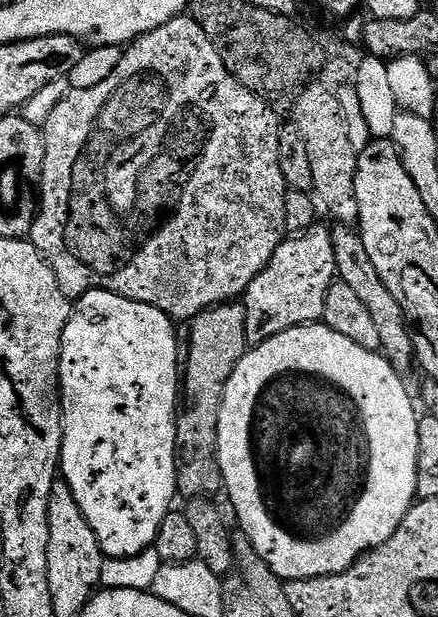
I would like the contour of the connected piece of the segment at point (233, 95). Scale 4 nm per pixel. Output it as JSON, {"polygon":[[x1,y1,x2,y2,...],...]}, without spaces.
{"polygon":[[180,16,169,20,165,24,161,24,161,28,157,28,148,34,142,34,130,43,123,50,121,56,121,64,117,64,117,68,113,72,113,76,109,76,109,80,105,80,101,84,95,85,94,88,85,88,84,90,68,89,67,94,57,104,57,108,53,108,53,112,49,116,49,120,43,123,41,129,43,132,43,143,45,144,45,160,43,161,43,175,39,181,37,191,37,213,35,215,35,223,31,225,31,233,29,241,31,245,36,246,39,253,46,258,47,263,53,268,53,272,57,276,57,284,61,284,61,292,65,292,65,296,72,300,78,300,84,294,88,294,93,290,108,290,122,298,128,298,134,302,141,304,149,304,153,308,157,308,161,312,165,312,167,317,179,324,186,324,193,316,197,316,201,312,205,312,211,306,222,306,224,302,235,302,242,299,246,294,249,284,253,284,253,280,258,276,264,268,269,264,269,260,273,260,273,252,277,252,277,248,284,240,288,233,285,224,285,196,288,192,287,181,285,176,281,176,281,160,277,160,277,140,279,139,279,128,281,119,278,118,276,111,267,103,263,102,253,92,249,92,249,88,245,88,237,79,228,72,225,64,221,60,221,56,217,52,217,48,213,48,213,44,209,40,209,36,205,36,205,32,201,28,201,24,197,24,195,19,190,16]]}

